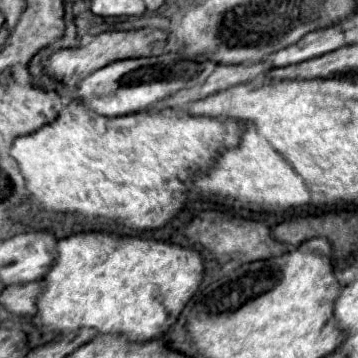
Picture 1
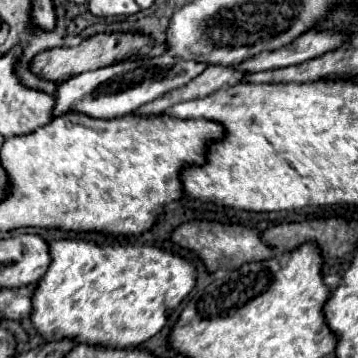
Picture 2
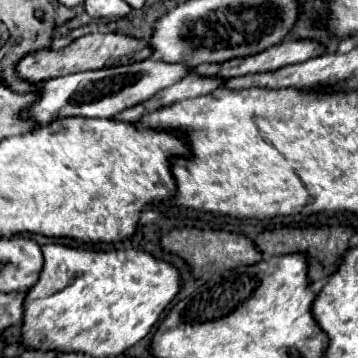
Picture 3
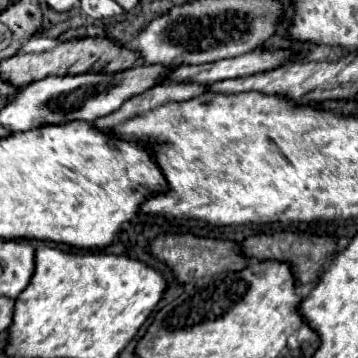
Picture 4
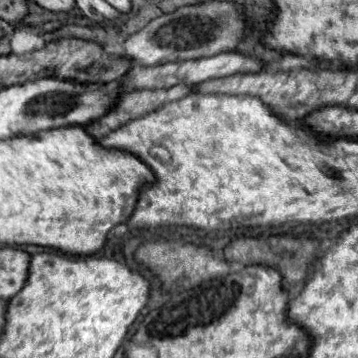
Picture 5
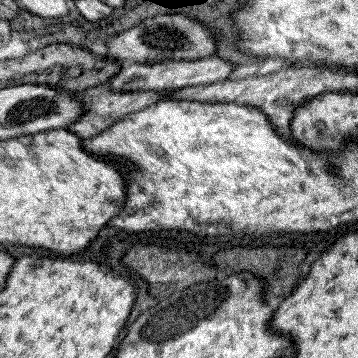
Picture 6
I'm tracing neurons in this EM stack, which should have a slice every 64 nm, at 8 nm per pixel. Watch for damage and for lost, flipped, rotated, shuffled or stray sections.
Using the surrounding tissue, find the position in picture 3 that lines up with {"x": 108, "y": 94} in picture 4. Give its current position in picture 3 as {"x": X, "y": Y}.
{"x": 108, "y": 94}

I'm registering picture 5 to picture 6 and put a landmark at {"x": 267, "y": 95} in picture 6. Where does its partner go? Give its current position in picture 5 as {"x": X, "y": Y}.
{"x": 268, "y": 97}

